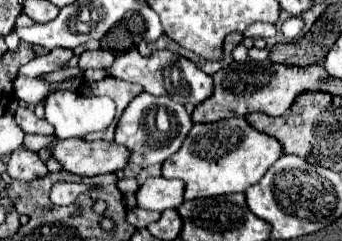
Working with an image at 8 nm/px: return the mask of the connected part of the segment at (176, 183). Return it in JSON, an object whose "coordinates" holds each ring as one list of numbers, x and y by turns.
{"coordinates":[[148,177,136,191,136,201,138,207,142,209,164,211,180,207,182,195,184,195,184,183,180,179]]}

